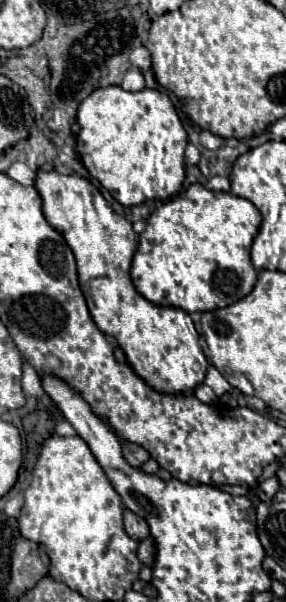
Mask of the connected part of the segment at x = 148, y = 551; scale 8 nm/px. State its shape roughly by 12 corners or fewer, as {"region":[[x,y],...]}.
{"region":[[148,536],[138,546],[138,558],[154,566],[154,538]]}

